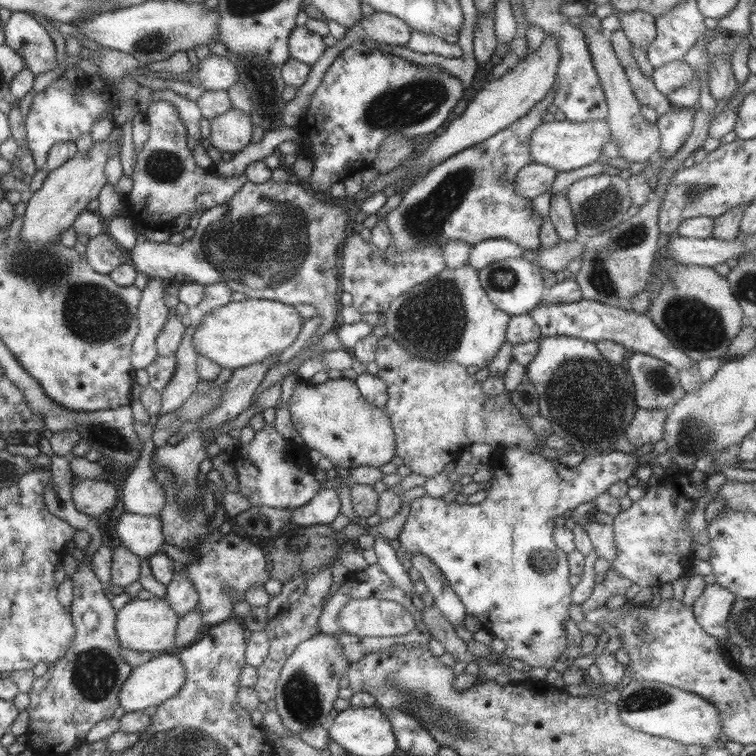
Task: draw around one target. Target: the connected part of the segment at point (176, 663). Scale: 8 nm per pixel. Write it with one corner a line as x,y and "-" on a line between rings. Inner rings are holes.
176,652
156,654
152,660
131,669
131,673
129,673
117,694
118,706
125,713
150,711
161,702
175,696
175,692
178,692
179,688
183,686
183,682
185,682
185,669
183,669
183,663
179,661

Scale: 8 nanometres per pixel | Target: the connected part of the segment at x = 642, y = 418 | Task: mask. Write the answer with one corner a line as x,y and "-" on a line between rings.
638,408
625,429
625,438
637,449
643,444
654,444
663,436
663,421
669,409
645,410

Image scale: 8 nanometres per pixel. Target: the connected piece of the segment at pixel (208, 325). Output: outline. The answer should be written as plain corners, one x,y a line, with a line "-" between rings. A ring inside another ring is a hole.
249,297
241,301
230,300
201,316
191,336
191,343
195,352
203,354
223,369
233,370
283,352
297,338
303,321
293,305

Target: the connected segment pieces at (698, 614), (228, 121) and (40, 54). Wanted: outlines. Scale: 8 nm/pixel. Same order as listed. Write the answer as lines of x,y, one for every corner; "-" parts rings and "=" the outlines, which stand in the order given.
707,584
690,607
701,629
715,639
727,639
726,621
735,596
717,584
=
231,108
210,121
210,145
220,153
236,154
250,144
251,127
246,113
=
10,13
3,26
3,38
7,47
23,57
33,76
54,68
55,46
47,30
30,13

